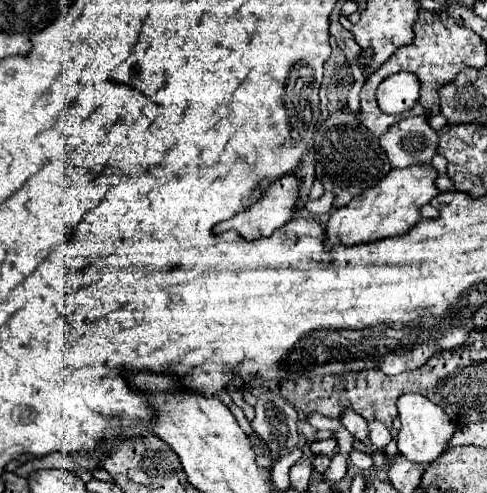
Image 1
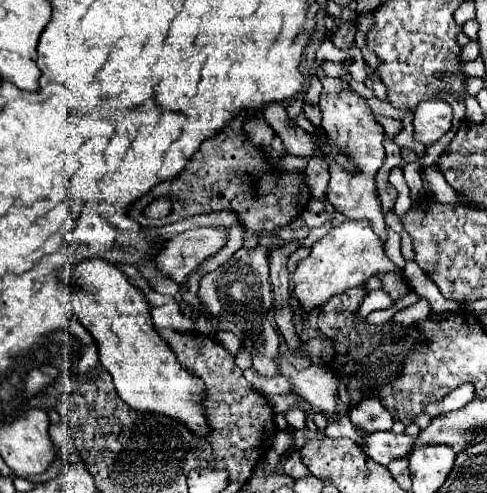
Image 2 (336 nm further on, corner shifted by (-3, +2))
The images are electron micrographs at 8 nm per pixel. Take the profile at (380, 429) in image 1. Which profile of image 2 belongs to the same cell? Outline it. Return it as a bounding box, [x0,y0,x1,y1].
[348,398,394,432]

